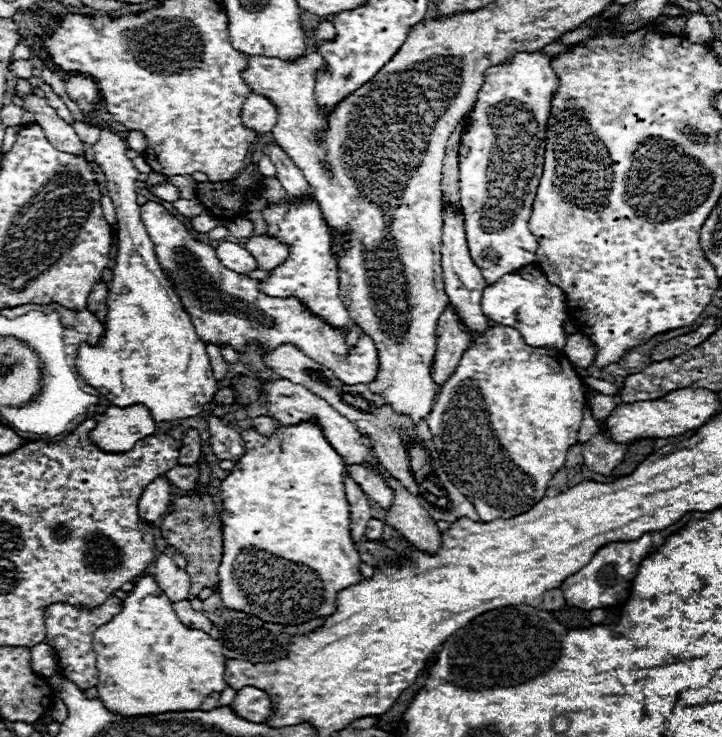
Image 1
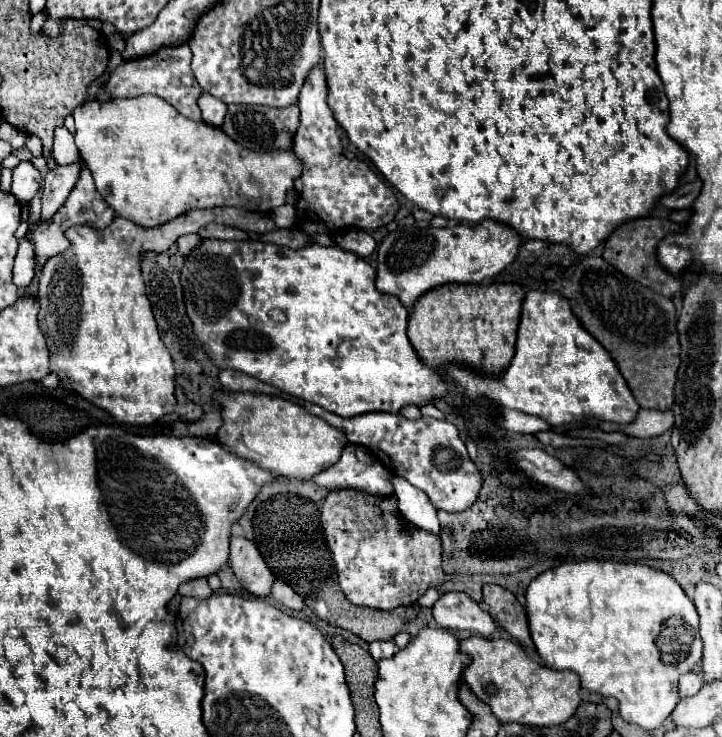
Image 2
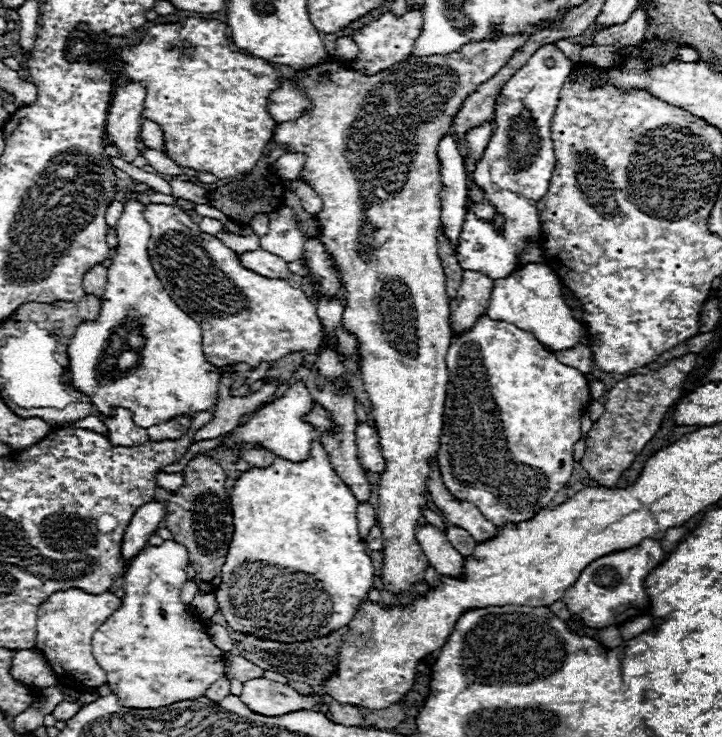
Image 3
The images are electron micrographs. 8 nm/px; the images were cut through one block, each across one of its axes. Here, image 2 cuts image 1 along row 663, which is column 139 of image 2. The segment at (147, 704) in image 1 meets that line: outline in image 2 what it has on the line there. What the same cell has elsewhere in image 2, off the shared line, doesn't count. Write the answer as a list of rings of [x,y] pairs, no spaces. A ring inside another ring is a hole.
[[[146,94],[138,98],[114,98],[110,102],[94,100],[74,110],[76,146],[88,170],[94,176],[96,188],[114,212],[138,226],[162,226],[176,216],[194,208],[236,206],[262,214],[286,204],[286,196],[294,190],[294,182],[302,176],[302,160],[294,144],[290,148],[274,148],[270,152],[254,152],[242,148],[220,128],[206,122],[194,122],[182,116],[166,100]]]

